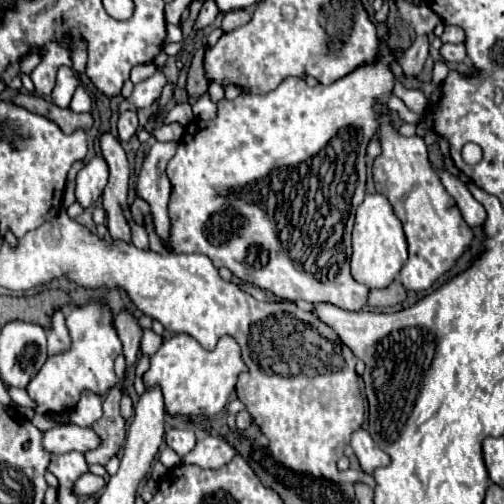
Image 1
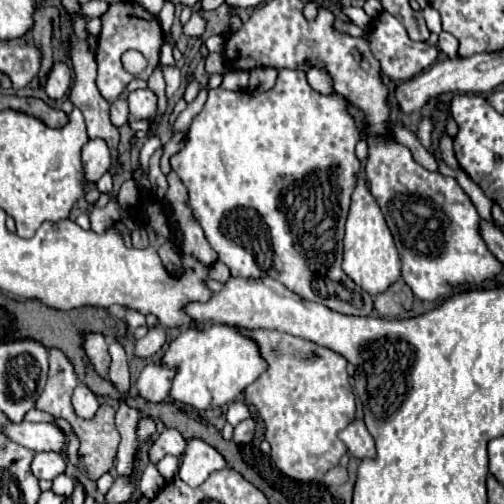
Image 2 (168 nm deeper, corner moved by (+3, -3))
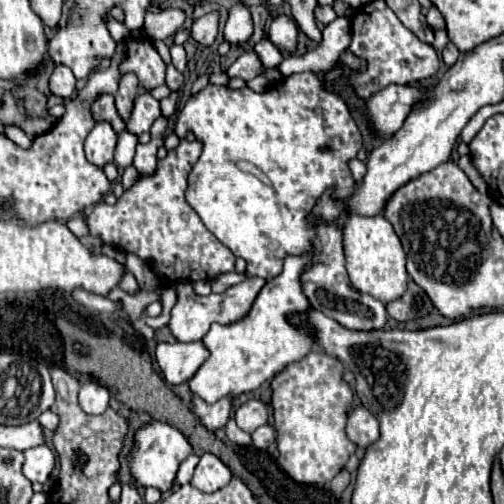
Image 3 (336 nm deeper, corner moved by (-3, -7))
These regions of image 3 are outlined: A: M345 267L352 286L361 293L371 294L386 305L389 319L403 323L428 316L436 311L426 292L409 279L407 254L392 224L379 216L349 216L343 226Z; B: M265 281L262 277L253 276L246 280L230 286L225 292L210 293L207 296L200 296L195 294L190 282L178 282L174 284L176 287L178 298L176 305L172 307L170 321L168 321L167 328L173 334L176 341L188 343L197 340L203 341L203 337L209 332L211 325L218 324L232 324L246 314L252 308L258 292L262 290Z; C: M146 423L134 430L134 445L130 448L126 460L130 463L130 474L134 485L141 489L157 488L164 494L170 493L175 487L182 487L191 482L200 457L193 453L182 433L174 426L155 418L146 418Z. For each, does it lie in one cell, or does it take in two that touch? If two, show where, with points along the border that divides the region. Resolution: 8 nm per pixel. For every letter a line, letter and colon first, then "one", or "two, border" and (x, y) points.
A: two, border (409, 279), (405, 291), (386, 305)
B: one
C: two, border (192, 453), (178, 465), (173, 481), (176, 485)

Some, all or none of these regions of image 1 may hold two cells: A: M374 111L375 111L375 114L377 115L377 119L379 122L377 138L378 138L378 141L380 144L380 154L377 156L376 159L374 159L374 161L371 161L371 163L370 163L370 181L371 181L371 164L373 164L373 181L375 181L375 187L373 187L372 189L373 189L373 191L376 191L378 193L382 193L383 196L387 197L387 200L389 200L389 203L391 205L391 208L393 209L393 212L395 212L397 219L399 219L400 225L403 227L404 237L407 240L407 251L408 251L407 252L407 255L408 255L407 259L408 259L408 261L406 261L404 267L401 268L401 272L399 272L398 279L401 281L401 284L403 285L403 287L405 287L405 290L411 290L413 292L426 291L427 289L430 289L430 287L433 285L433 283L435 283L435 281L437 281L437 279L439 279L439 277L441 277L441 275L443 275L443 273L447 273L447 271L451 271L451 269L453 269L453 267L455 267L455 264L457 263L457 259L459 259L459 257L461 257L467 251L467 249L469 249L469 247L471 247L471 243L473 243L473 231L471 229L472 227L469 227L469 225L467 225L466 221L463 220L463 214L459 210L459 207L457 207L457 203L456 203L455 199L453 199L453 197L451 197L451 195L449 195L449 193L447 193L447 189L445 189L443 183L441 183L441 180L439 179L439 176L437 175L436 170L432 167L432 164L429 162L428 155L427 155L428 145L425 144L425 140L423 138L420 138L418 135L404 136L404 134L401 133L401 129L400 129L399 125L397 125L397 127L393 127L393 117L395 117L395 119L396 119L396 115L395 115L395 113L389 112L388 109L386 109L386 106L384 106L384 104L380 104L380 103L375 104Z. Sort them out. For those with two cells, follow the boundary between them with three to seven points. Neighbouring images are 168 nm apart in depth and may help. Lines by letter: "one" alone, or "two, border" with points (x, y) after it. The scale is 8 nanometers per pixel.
A: one

